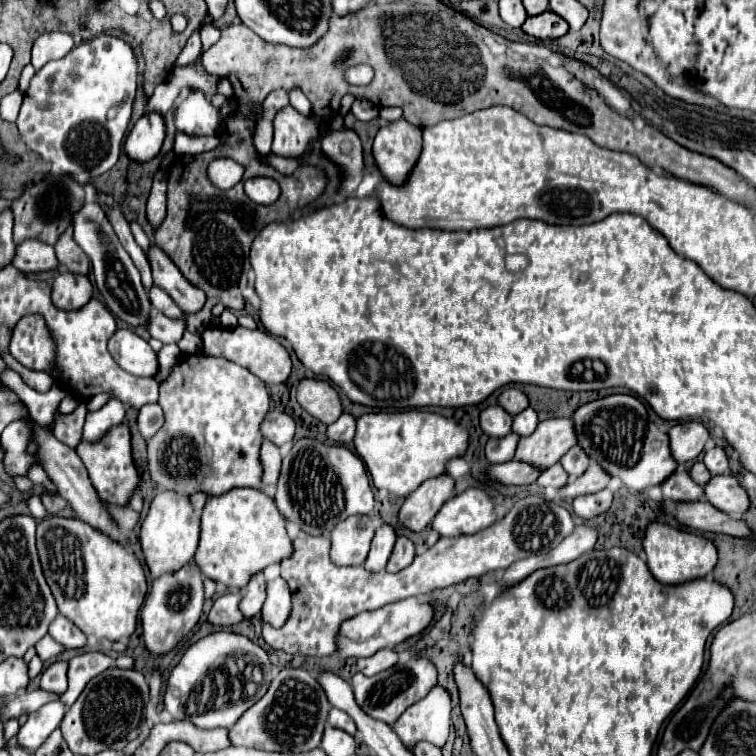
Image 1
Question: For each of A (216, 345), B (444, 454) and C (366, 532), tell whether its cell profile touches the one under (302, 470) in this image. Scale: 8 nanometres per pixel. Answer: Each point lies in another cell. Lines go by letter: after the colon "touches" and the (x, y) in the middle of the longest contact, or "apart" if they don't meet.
A: apart
B: touches (367, 470)
C: touches (346, 518)

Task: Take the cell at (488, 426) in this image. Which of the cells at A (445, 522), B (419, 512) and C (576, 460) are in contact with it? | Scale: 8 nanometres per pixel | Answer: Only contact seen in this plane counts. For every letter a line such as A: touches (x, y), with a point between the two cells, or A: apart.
A: apart
B: apart
C: apart

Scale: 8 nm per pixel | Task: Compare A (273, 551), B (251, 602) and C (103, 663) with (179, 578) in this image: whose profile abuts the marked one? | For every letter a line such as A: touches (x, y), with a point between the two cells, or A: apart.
A: touches (199, 567)
B: apart
C: apart

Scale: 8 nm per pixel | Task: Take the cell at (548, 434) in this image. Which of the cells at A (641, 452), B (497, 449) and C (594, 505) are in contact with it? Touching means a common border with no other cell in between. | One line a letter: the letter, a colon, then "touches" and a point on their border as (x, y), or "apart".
A: touches (575, 430)
B: touches (515, 447)
C: apart

